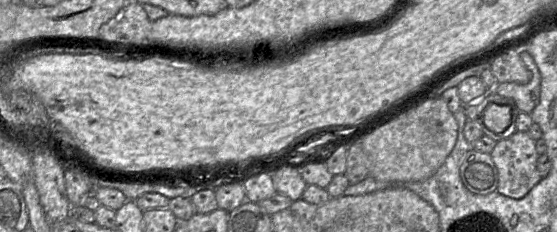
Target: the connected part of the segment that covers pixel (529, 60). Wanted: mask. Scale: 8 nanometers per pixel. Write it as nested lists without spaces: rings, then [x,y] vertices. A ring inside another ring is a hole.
[[[528,51],[520,53],[521,59],[531,72],[531,79],[526,84],[515,82],[499,83],[490,92],[513,100],[519,112],[531,114],[540,100],[541,75],[536,62]]]

